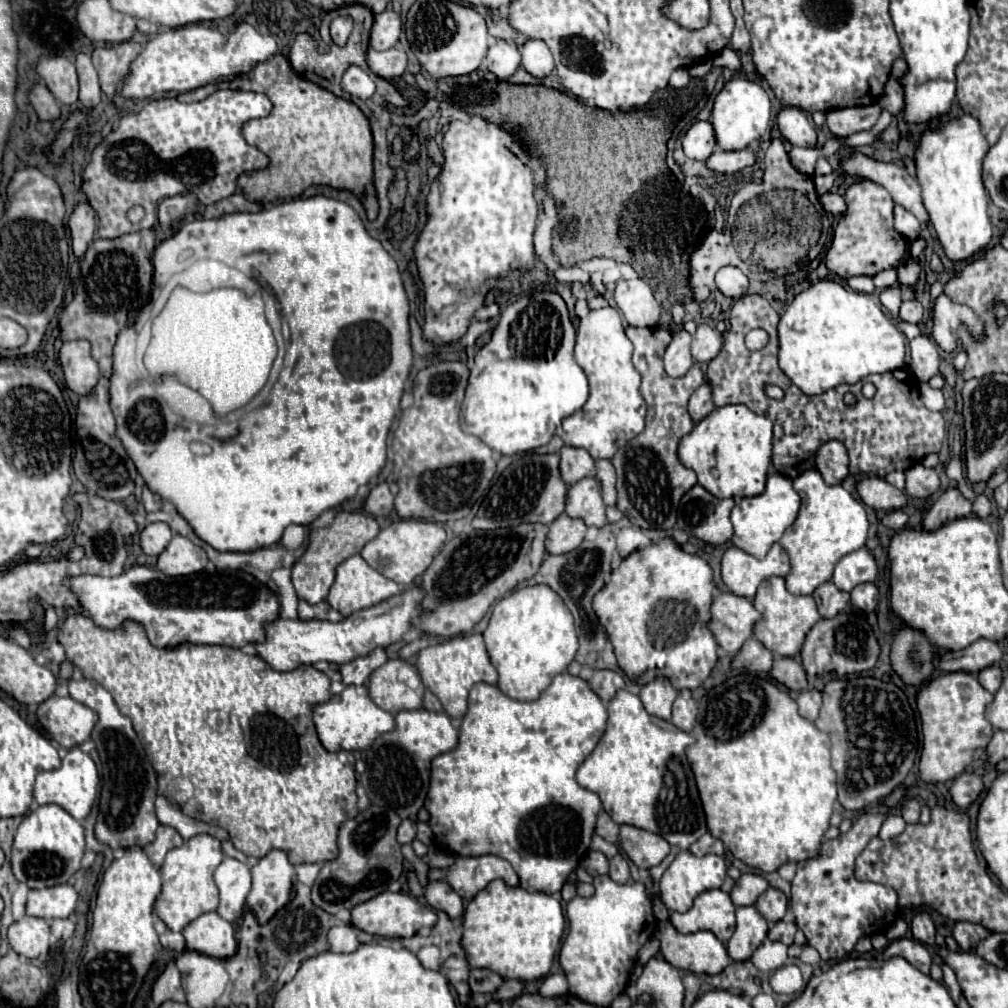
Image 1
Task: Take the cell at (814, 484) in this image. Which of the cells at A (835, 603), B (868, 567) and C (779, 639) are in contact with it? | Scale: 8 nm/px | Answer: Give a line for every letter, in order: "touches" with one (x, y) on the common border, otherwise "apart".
A: touches (820, 584)
B: touches (841, 558)
C: touches (794, 592)

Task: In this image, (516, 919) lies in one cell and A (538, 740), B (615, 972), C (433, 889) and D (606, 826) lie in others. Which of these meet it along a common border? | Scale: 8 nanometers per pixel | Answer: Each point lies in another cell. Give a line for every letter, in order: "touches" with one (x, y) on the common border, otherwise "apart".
A: touches (534, 890)
B: touches (564, 934)
C: touches (463, 911)
D: apart

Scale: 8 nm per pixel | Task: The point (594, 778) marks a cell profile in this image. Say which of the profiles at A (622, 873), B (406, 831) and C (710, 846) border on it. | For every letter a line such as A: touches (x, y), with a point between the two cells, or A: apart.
A: apart
B: apart
C: touches (697, 840)

